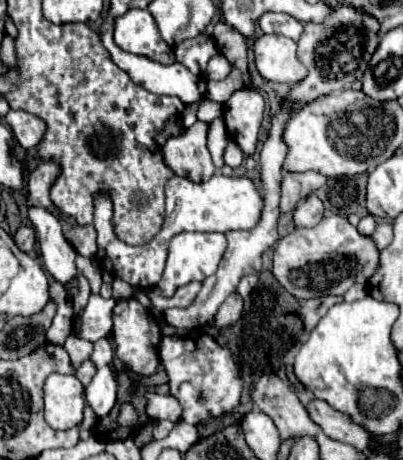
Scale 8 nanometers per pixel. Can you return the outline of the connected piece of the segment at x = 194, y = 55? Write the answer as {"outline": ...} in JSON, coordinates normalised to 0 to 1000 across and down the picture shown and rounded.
{"outline":[[[501,72],[481,85],[462,85],[432,107],[437,133],[462,141],[481,163],[496,163],[496,167],[511,159],[516,133],[541,115],[546,115],[546,107],[541,107],[531,80],[516,72]]]}

